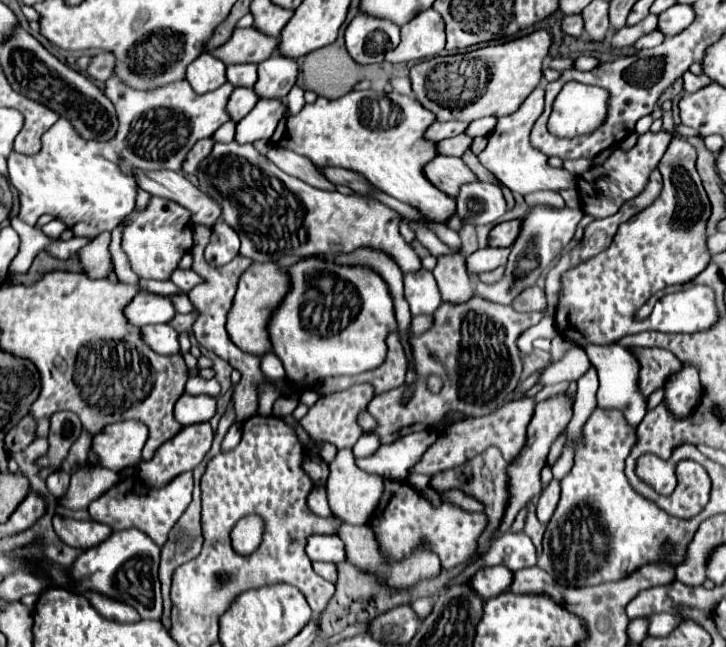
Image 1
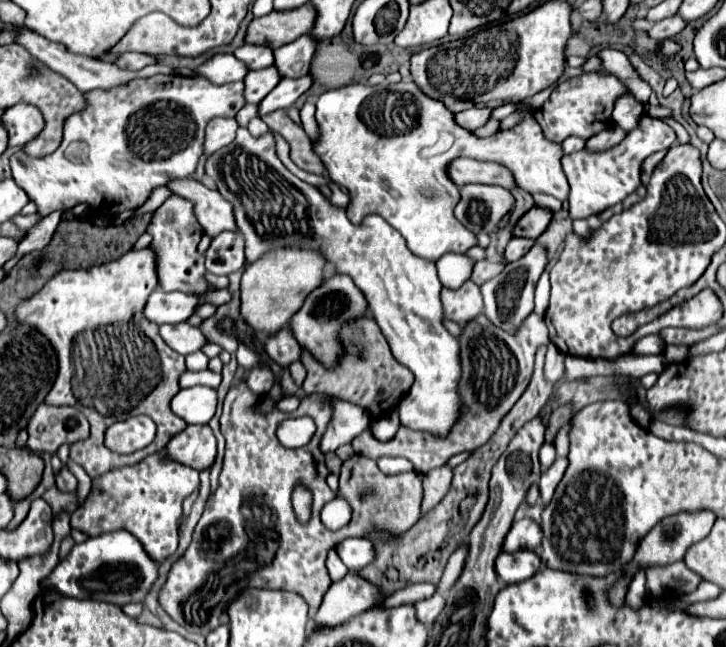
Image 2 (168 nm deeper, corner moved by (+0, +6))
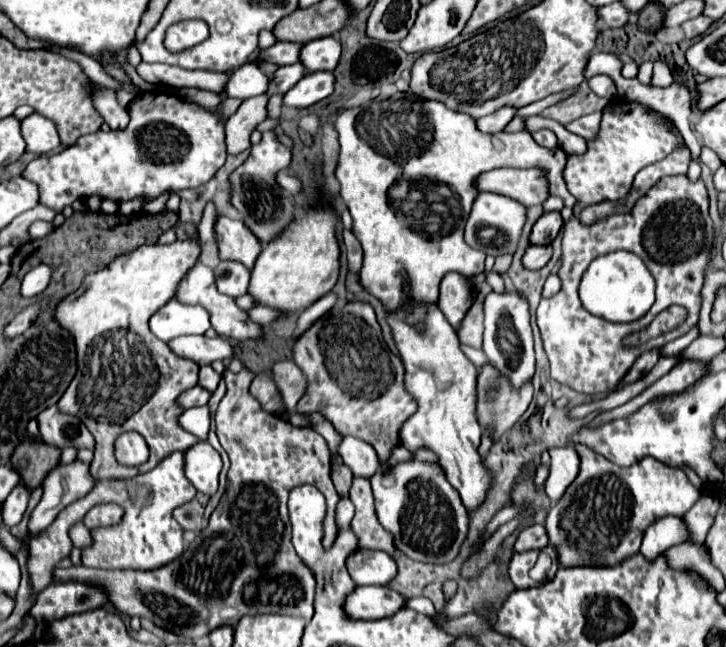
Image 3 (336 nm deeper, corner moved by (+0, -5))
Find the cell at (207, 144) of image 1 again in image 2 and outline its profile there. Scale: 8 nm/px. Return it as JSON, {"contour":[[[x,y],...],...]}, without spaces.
{"contour":[[[211,119],[205,131],[205,143],[203,143],[203,155],[209,157],[223,145],[229,145],[235,139],[235,129],[237,121],[235,119]]]}

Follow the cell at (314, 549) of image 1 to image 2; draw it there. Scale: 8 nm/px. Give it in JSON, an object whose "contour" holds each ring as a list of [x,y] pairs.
{"contour":[[[351,537],[351,539],[341,541],[335,547],[335,551],[351,571],[361,569],[363,565],[369,565],[371,557],[373,557],[373,545],[367,539],[359,539],[359,537]]]}

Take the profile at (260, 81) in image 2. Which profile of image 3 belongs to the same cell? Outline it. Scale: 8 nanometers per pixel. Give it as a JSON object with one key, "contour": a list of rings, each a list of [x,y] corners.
{"contour":[[[301,62],[289,64],[289,66],[281,66],[281,68],[275,72],[273,82],[269,84],[267,96],[273,96],[273,94],[277,94],[277,92],[281,92],[281,94],[289,92],[305,74],[307,74],[307,70],[305,70],[305,66],[303,66]]]}

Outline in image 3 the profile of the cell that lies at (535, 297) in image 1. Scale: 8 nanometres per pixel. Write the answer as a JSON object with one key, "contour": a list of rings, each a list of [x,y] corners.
{"contour":[[[551,274],[551,276],[547,278],[547,282],[545,282],[543,296],[545,296],[545,298],[549,298],[549,296],[557,294],[559,290],[561,290],[561,280],[559,280],[559,276],[557,276],[557,274]]]}

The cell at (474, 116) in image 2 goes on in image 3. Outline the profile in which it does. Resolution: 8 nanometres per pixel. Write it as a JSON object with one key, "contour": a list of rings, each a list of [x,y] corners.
{"contour":[[[503,106],[499,112],[493,112],[493,114],[489,114],[489,116],[479,118],[479,120],[477,120],[477,128],[479,128],[481,132],[487,132],[487,134],[501,132],[501,130],[511,122],[511,118],[515,116],[515,112],[517,112],[515,108]]]}

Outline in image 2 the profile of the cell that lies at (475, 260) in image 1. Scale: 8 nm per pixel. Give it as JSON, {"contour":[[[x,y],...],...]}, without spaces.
{"contour":[[[511,239],[505,247],[505,253],[503,253],[503,259],[505,263],[509,261],[517,261],[519,257],[523,257],[523,253],[527,253],[527,249],[533,245],[535,241],[531,239]]]}

